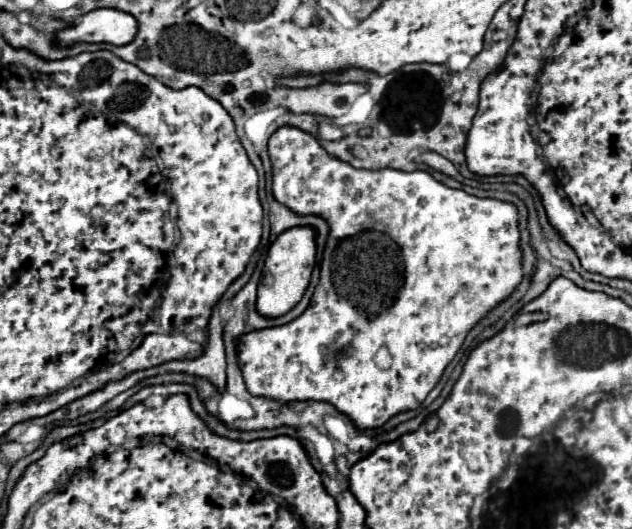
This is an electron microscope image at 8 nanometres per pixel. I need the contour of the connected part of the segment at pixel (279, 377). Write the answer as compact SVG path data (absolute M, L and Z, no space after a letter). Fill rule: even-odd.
M279 127L271 139L269 139L269 157L273 163L273 185L275 185L275 199L283 205L287 205L293 213L299 215L321 215L329 221L329 243L326 244L322 265L325 269L320 269L321 277L331 277L331 269L345 269L345 275L337 275L337 285L333 285L333 279L329 283L329 279L321 279L321 291L317 291L313 295L313 299L305 309L303 315L299 315L295 321L281 325L281 327L267 327L267 329L257 329L257 331L249 331L237 337L237 365L243 373L245 385L249 389L251 395L259 395L259 397L271 397L283 403L289 401L297 401L297 399L315 399L315 401L329 401L337 407L337 411L345 413L351 421L355 421L355 427L359 429L375 429L381 427L385 423L385 419L407 411L407 409L415 409L419 407L427 393L437 385L443 369L451 363L451 359L455 357L455 353L459 351L459 347L463 345L467 333L471 331L471 327L483 319L499 301L503 301L505 297L511 295L511 291L521 283L523 277L523 269L521 269L521 251L519 251L519 229L517 229L517 209L511 203L505 201L497 201L497 199L479 199L473 197L465 191L459 189L449 189L443 183L435 181L433 175L429 175L427 171L413 171L413 173L405 173L405 171L397 171L397 169L385 169L385 171L365 171L365 169L355 169L349 163L331 157L317 141L317 137L313 137L311 133L297 129L297 127ZM381 347L387 347L389 355L391 355L391 365L387 369L381 369L375 363L375 355Z

